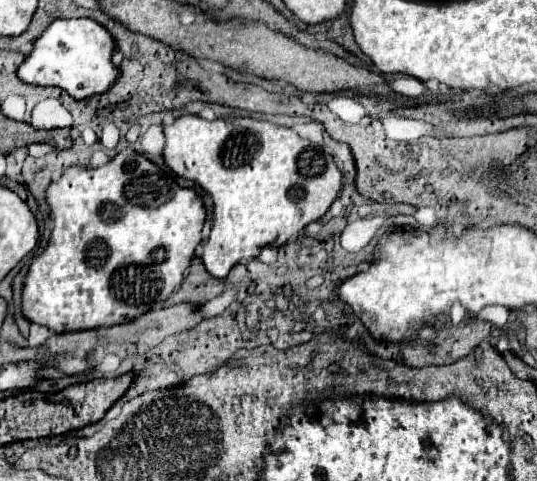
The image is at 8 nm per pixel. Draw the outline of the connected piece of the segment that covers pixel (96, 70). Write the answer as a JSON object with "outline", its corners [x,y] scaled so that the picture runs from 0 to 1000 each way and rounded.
{"outline":[[[101,40],[93,44],[78,73],[63,85],[60,106],[37,131],[30,156],[56,177],[101,177],[127,189],[138,206],[160,206],[168,198],[197,189],[220,143],[209,135],[212,81],[201,64],[168,40]]]}

